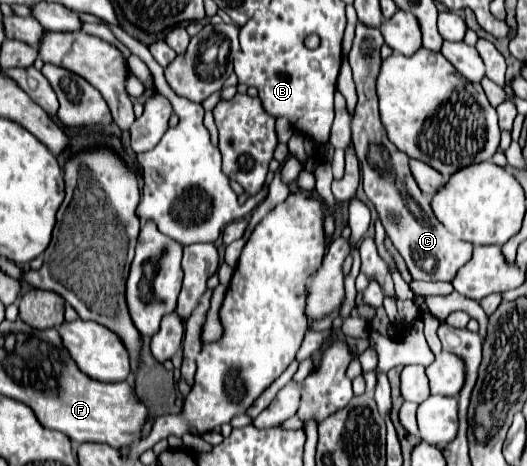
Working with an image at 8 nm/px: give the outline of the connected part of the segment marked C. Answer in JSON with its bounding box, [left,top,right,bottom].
[348,24,472,282]

